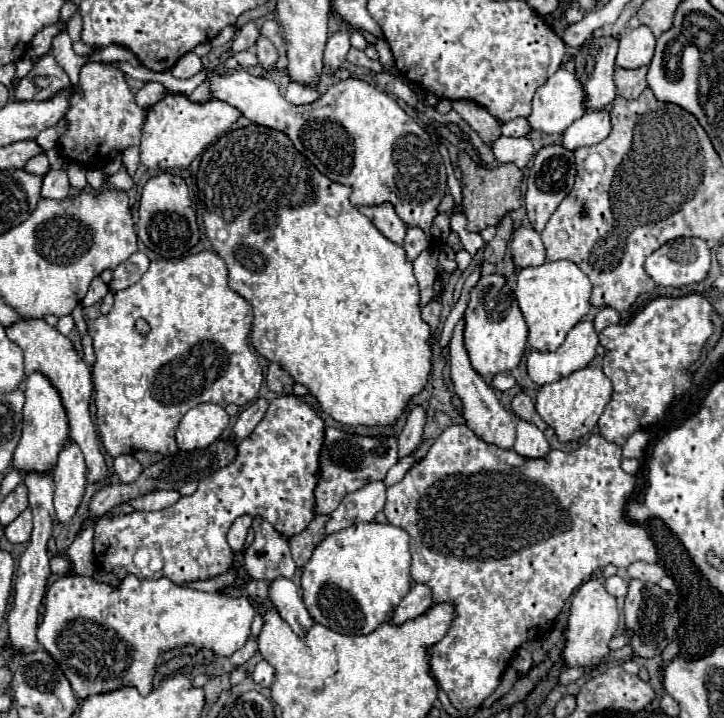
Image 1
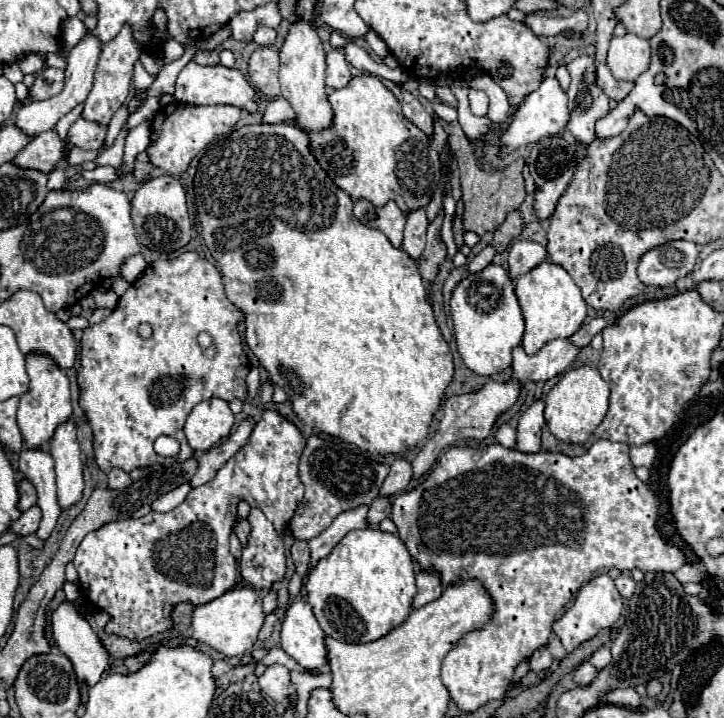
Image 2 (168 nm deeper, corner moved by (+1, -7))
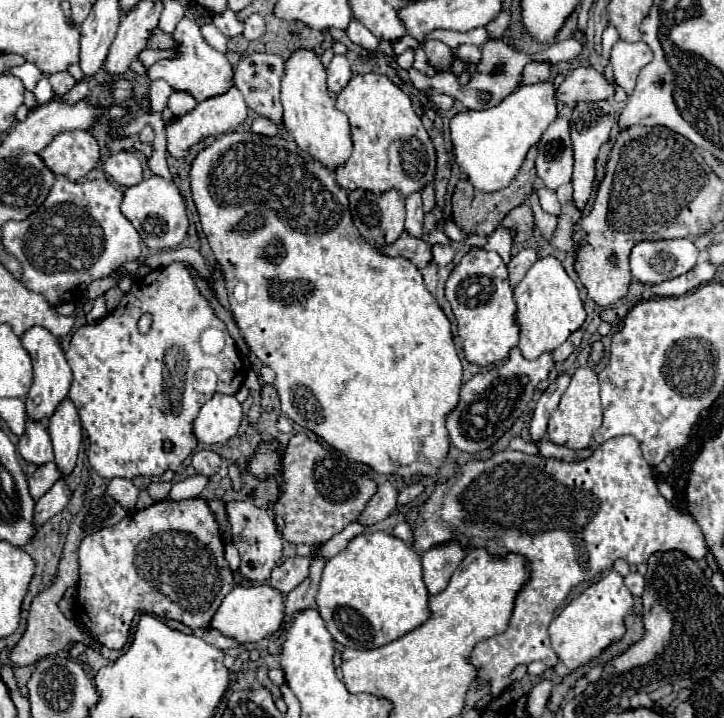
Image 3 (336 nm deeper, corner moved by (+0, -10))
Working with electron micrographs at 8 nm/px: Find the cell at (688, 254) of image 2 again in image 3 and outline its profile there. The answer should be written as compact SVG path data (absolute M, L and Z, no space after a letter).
M690 238L642 240L630 252L630 272L642 284L658 284L696 266L698 248Z

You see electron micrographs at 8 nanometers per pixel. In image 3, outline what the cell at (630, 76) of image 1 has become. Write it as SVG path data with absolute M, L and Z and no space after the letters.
M594 68L572 70L570 76L566 74L564 82L556 88L556 100L566 104L570 110L574 110L578 102L598 102L612 96L612 84Z

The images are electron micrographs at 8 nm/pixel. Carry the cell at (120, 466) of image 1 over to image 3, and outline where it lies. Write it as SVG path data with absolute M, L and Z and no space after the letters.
M114 478L110 480L110 486L106 490L106 494L110 498L114 498L124 510L128 510L130 514L134 514L136 510L136 498L138 498L138 488L130 482L130 480L124 480L124 478Z

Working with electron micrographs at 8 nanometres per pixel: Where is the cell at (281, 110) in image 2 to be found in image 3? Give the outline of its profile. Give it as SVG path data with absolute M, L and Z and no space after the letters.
M256 118L250 130L254 134L262 134L262 136L276 136L278 134L278 126L274 126L274 122L270 122L266 118Z

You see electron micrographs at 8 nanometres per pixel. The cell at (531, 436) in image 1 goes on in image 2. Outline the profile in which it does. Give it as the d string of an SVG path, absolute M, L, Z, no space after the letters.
M535 401L519 419L517 425L517 451L521 453L539 453L541 451L541 425L543 419L543 401Z

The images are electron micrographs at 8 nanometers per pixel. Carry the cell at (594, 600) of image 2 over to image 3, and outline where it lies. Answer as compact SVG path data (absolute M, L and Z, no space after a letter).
M610 570L604 578L586 588L578 598L568 602L564 610L552 620L550 640L558 658L570 670L576 670L578 666L584 666L592 658L600 656L604 648L608 648L612 642L622 640L622 636L626 634L624 618L632 610L632 606L634 596L624 586L624 578L616 570Z

